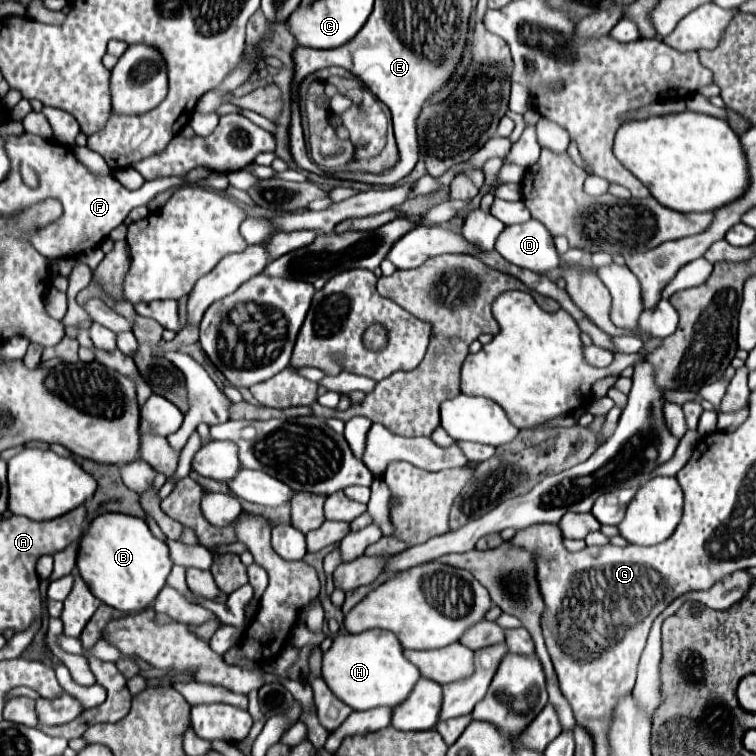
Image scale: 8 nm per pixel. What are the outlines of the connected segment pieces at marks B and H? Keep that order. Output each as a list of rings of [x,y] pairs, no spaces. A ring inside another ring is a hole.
[[[105,513],[95,517],[89,533],[81,537],[77,567],[99,601],[121,613],[137,613],[155,603],[167,583],[173,561],[169,547],[151,533],[145,519],[123,513]]]
[[[369,629],[361,635],[339,635],[333,639],[331,649],[323,655],[323,679],[351,709],[367,711],[373,707],[393,709],[401,705],[421,679],[421,673],[409,659],[405,659],[395,633]]]

